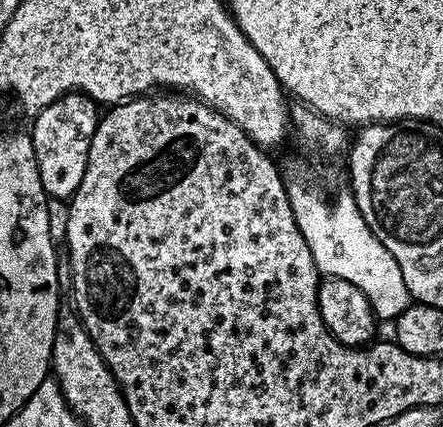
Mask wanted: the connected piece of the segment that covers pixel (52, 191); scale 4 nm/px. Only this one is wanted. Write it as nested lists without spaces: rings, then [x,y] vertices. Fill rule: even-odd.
[[[72,91],[58,97],[56,101],[49,103],[49,107],[34,114],[35,126],[29,129],[29,136],[33,143],[43,190],[47,192],[48,198],[70,199],[75,196],[77,187],[81,187],[81,179],[85,179],[89,147],[100,118],[95,109],[97,110],[96,102],[90,97]]]

